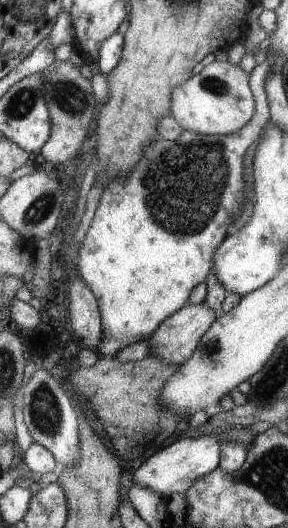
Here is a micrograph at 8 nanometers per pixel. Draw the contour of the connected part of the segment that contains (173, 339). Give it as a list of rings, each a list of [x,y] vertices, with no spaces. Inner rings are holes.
[[[188,303],[178,313],[171,314],[171,317],[155,330],[153,336],[149,338],[149,346],[151,346],[149,354],[159,356],[165,362],[183,365],[190,361],[195,350],[198,349],[199,342],[202,341],[203,334],[206,334],[217,318],[219,314],[215,310],[209,310],[205,304]]]

